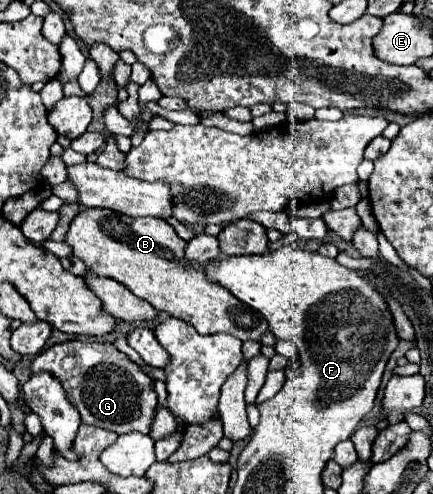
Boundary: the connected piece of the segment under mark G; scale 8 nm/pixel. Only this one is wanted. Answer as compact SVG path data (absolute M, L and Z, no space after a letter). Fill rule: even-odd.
M79 340L55 344L33 360L31 370L33 372L47 370L61 380L67 398L79 410L83 424L105 428L117 434L127 434L133 430L141 434L149 434L157 408L157 394L153 390L153 380L147 374L143 374L141 368L137 368L137 364L133 364L113 344L79 342ZM65 356L77 358L77 370L75 370L77 374L73 372L73 390L71 390L71 374L61 366Z

